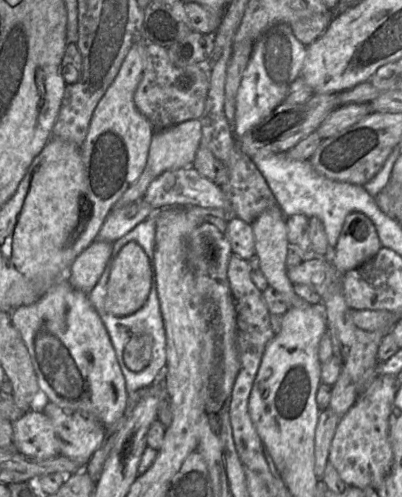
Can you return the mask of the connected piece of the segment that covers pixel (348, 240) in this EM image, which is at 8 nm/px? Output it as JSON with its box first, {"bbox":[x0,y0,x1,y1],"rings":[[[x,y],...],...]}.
{"bbox":[330,212,382,272],"rings":[[[351,212],[342,226],[330,261],[340,272],[353,270],[371,258],[382,248],[373,221],[362,212]]]}

